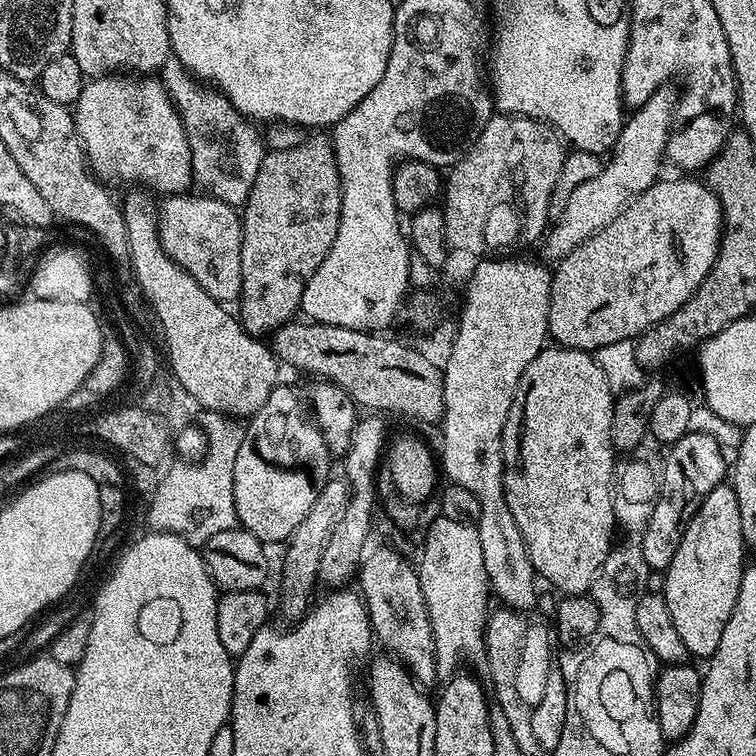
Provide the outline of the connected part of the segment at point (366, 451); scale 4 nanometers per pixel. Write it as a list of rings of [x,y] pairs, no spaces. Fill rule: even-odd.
[[[364,414],[356,421],[356,429],[347,452],[343,453],[344,472],[350,485],[350,495],[346,512],[334,526],[334,534],[330,534],[330,542],[326,542],[326,550],[322,550],[320,563],[321,585],[329,584],[332,590],[345,587],[348,579],[357,575],[361,561],[364,560],[366,549],[369,547],[368,535],[372,532],[372,511],[377,511],[378,497],[376,494],[376,478],[386,452],[386,436],[384,440],[384,420],[380,414]]]

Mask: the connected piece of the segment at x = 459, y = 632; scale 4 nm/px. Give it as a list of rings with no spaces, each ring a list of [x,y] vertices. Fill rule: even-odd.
[[[441,514],[436,518],[428,528],[418,571],[433,626],[437,670],[441,677],[448,678],[459,669],[456,667],[463,660],[476,660],[479,656],[481,659],[485,655],[490,585],[482,560],[482,541],[478,539],[475,523],[455,521]]]

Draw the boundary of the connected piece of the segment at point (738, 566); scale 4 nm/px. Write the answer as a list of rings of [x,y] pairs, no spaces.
[[[725,482],[710,490],[696,513],[688,519],[684,532],[680,535],[678,550],[665,571],[663,595],[666,606],[670,606],[674,630],[678,630],[682,642],[686,642],[689,657],[710,658],[714,650],[718,650],[718,642],[722,642],[722,630],[726,630],[726,622],[730,622],[730,614],[734,614],[734,606],[738,602],[738,590],[742,586],[746,567],[744,556],[746,557],[746,545],[742,530],[742,510],[738,510],[738,498],[731,483]]]

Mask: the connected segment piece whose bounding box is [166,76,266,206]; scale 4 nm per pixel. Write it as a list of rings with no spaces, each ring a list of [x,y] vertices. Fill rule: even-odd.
[[[172,76],[166,80],[166,87],[173,104],[176,105],[176,111],[180,113],[180,121],[190,142],[195,183],[201,184],[204,187],[201,189],[209,196],[233,206],[243,206],[248,203],[254,178],[258,178],[258,166],[262,166],[266,145],[252,129],[255,127],[241,116],[240,111],[224,97],[223,92],[207,92],[204,89],[207,87],[188,80]]]

